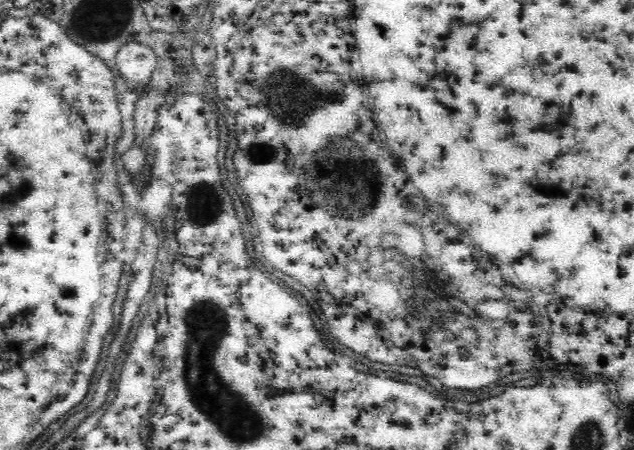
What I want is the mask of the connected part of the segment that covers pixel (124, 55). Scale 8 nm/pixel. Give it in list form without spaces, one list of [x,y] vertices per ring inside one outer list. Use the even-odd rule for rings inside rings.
[[[127,41],[116,57],[115,67],[124,75],[125,79],[148,85],[151,71],[155,69],[157,57],[151,47],[141,45],[137,41]]]

